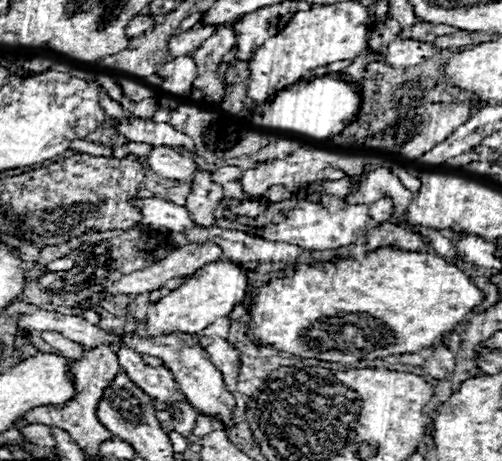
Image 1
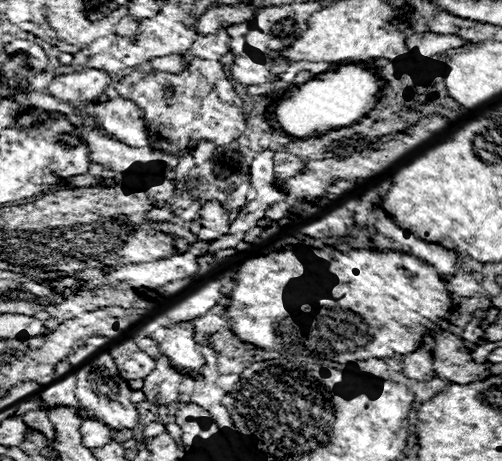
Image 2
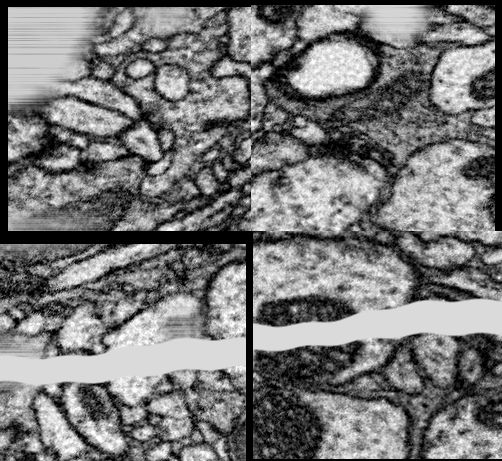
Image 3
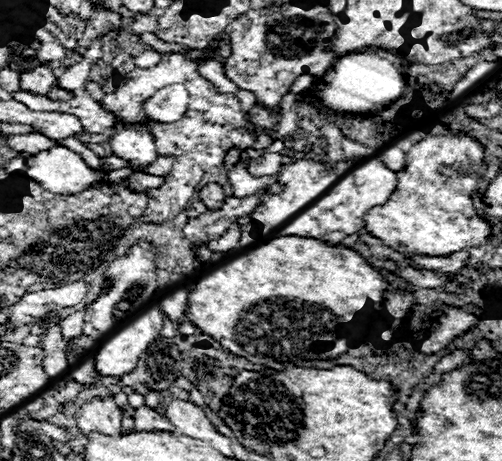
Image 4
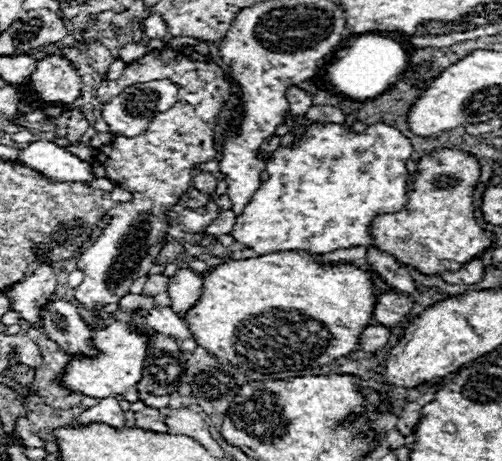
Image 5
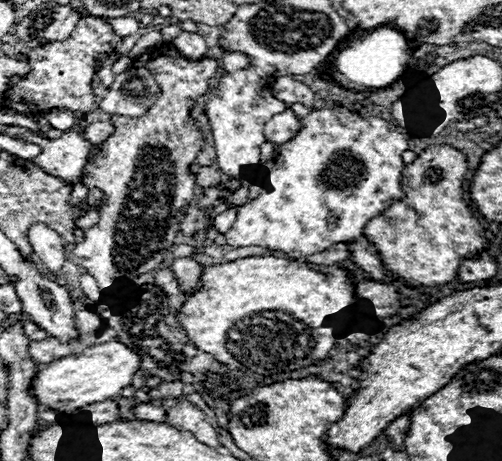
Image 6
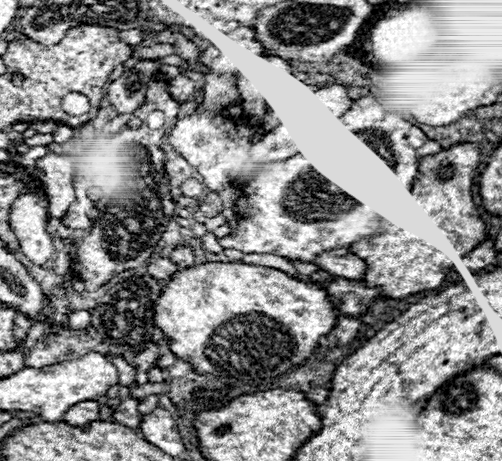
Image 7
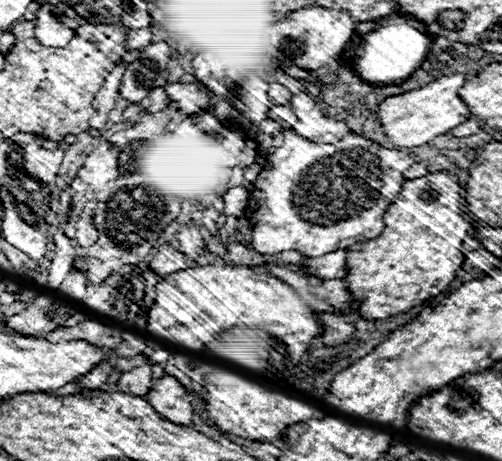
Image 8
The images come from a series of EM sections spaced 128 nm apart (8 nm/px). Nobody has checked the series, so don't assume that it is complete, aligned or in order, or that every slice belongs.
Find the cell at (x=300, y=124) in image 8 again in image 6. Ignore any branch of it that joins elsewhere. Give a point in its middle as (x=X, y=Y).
(x=281, y=130)

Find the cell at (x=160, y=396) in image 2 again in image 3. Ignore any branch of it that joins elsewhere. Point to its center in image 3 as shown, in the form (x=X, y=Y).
(x=176, y=424)

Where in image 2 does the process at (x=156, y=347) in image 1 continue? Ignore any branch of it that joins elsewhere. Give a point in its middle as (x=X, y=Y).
(x=177, y=342)

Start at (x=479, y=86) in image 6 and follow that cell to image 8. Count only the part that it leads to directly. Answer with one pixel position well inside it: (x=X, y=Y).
(x=413, y=119)

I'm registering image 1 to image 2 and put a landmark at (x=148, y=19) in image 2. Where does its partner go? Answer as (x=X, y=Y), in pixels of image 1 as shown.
(x=147, y=32)

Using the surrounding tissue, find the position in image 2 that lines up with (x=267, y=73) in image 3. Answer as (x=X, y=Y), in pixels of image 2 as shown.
(x=278, y=101)

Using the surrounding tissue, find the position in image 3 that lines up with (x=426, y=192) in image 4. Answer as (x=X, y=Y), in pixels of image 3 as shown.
(x=429, y=193)

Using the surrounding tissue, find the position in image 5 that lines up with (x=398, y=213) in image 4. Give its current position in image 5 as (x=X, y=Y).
(x=407, y=226)

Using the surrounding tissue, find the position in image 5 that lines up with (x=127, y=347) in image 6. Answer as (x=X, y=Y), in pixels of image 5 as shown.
(x=123, y=345)

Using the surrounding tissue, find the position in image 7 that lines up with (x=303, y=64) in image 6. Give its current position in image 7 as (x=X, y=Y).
(x=320, y=53)

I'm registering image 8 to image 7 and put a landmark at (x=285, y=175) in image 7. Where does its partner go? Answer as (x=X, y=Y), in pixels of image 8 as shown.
(x=301, y=167)

